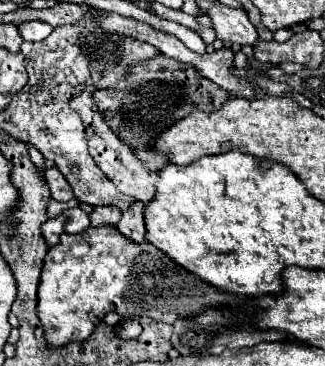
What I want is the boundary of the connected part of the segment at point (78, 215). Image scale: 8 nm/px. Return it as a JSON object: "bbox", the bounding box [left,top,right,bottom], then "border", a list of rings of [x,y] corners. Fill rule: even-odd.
{"bbox":[64,207,90,233],"border":[[[80,207],[68,209],[68,211],[64,211],[64,215],[70,217],[70,221],[66,223],[66,233],[82,233],[82,231],[90,229],[90,219]]]}

